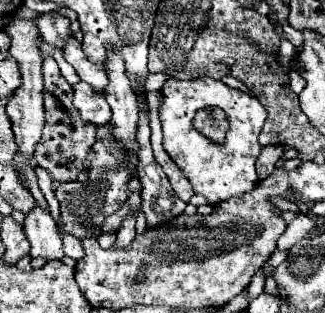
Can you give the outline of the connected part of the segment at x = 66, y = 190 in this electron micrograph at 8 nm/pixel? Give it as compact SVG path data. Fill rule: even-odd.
M110 123L98 127L96 143L92 149L92 167L90 167L90 183L70 181L60 183L56 189L56 199L60 201L60 211L66 211L64 217L64 231L78 237L98 237L100 223L116 213L128 197L128 183L130 183L130 169L126 169L126 159L122 157L122 149L118 149L118 141L110 137Z

